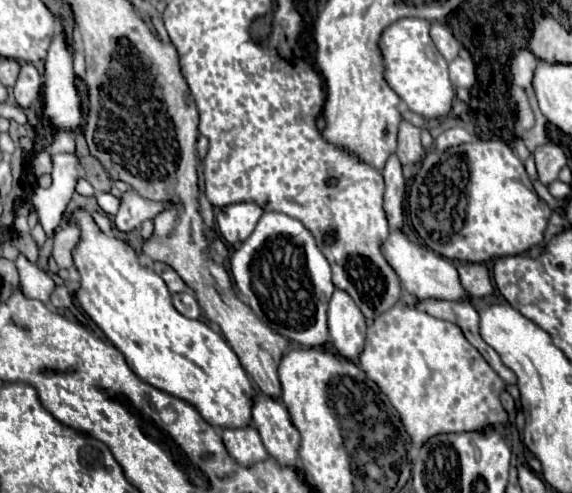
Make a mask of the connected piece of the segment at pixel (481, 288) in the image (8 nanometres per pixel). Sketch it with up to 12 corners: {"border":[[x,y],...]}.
{"border":[[481,264],[457,266],[461,286],[471,298],[493,294],[489,270]]}

